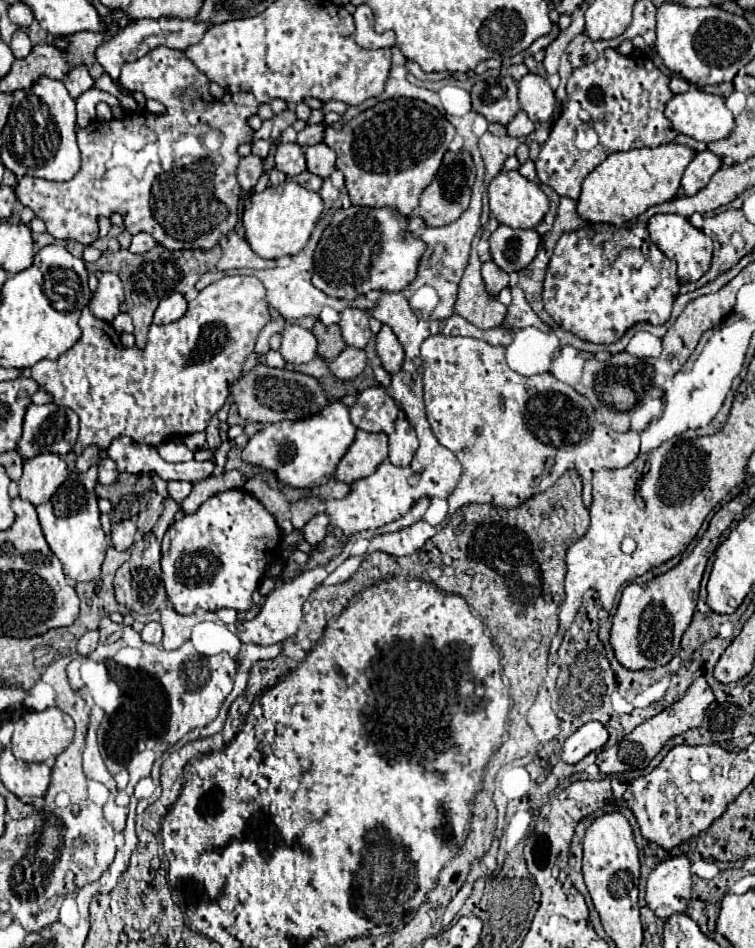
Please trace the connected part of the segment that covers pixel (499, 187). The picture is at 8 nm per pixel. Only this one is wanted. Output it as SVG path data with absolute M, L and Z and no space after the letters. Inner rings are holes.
M501 170L489 184L489 206L491 214L499 220L499 224L511 228L535 228L549 210L547 194L527 178L523 178L517 170Z

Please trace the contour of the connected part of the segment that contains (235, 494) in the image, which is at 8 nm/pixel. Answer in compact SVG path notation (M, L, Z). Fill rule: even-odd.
M227 490L209 498L195 514L187 514L181 522L173 522L163 538L163 584L167 588L167 598L179 614L193 614L195 610L249 610L253 606L251 594L263 574L265 564L279 560L281 532L275 518L265 510L265 506L255 500L249 492Z

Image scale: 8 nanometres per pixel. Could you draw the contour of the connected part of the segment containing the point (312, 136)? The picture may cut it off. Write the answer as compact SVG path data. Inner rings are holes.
M319 122L319 124L309 124L305 126L299 134L297 134L297 142L303 144L303 146L309 146L309 144L317 144L321 142L325 136L325 124Z

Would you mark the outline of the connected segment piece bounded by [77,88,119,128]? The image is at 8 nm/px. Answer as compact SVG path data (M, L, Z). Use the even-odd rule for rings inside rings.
M91 88L91 90L87 90L87 94L77 98L77 124L81 128L89 126L95 120L95 106L99 102L107 102L109 106L115 106L119 100L99 88Z

